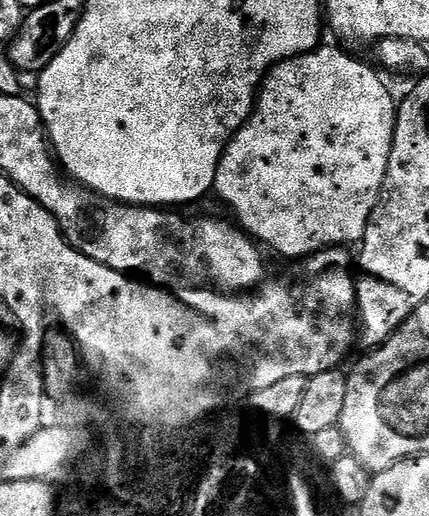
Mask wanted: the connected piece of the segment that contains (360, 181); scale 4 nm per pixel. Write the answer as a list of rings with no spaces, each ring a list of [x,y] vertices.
[[[321,46],[312,52],[283,60],[281,64],[274,65],[265,76],[264,83],[260,85],[252,117],[234,133],[232,140],[224,148],[216,175],[215,195],[220,195],[232,207],[233,214],[237,216],[235,219],[243,231],[261,245],[269,244],[280,256],[307,258],[313,252],[321,252],[324,248],[356,246],[364,239],[366,226],[370,222],[370,214],[374,210],[374,206],[380,202],[380,191],[386,178],[386,166],[390,162],[390,146],[396,129],[398,107],[397,101],[395,99],[392,101],[391,90],[384,85],[383,78],[379,76],[381,73],[371,63],[369,64],[355,60],[350,53],[343,52],[340,48]]]

